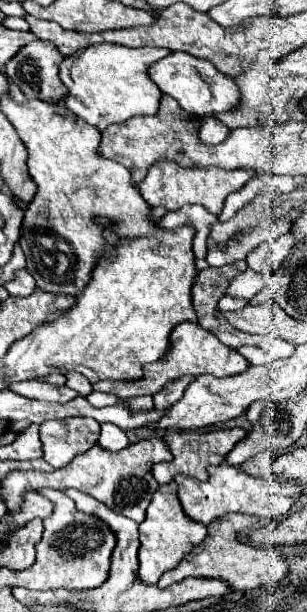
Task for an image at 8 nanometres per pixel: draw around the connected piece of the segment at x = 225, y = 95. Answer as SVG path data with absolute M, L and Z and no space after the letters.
M171 52L149 68L149 78L159 86L161 92L173 96L185 112L193 116L213 116L235 108L239 102L239 88L235 86L235 80L223 76L221 72L217 72L217 68L213 72L213 68L215 66L207 60L195 58L185 52Z

